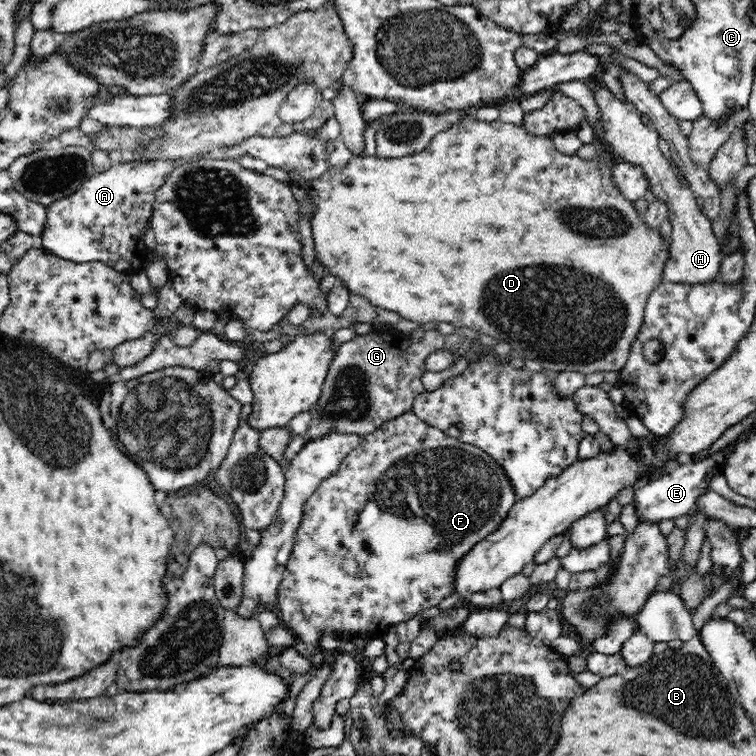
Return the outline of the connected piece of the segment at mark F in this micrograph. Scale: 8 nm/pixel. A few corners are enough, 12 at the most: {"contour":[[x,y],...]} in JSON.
{"contour":[[413,412],[304,504],[281,625],[381,639],[518,501]]}

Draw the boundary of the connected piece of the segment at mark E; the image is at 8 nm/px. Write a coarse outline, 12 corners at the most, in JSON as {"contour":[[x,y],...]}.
{"contour":[[737,443],[676,465],[644,484],[642,521],[691,514]]}

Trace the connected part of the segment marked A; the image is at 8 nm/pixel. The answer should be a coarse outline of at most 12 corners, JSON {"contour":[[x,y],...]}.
{"contour":[[194,158],[112,164],[48,205],[38,245],[146,270],[156,192]]}

